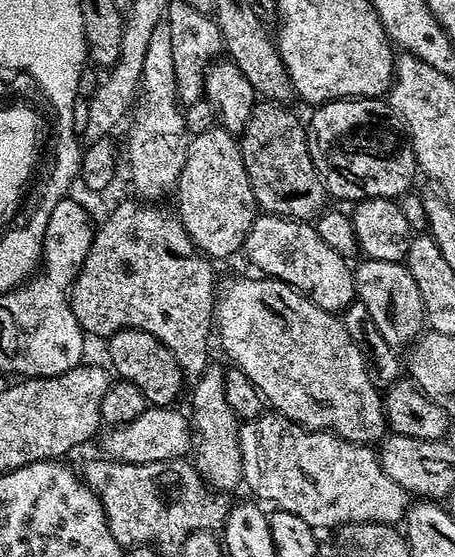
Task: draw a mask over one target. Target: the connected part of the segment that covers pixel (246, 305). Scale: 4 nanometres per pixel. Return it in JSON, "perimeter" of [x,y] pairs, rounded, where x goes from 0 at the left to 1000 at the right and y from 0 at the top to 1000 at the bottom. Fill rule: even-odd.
{"perimeter":[[[604,501],[571,503],[580,504],[519,504],[495,522],[492,535],[488,535],[488,526],[481,539],[473,542],[470,583],[479,592],[479,605],[484,598],[484,619],[492,625],[495,637],[510,646],[503,650],[516,661],[541,666],[541,673],[549,673],[549,688],[558,688],[558,695],[567,695],[567,702],[580,713],[582,722],[613,747],[633,749],[646,759],[668,765],[670,770],[734,777],[741,785],[763,792],[782,792],[789,799],[815,801],[820,795],[842,792],[853,770],[853,754],[844,749],[844,716],[837,700],[826,698],[822,688],[813,688],[813,673],[804,673],[804,652],[796,645],[787,623],[778,623],[778,609],[769,609],[754,575],[741,564],[721,562],[708,551],[699,551],[688,540],[662,530],[653,519],[637,517],[624,504],[609,504]]]}

